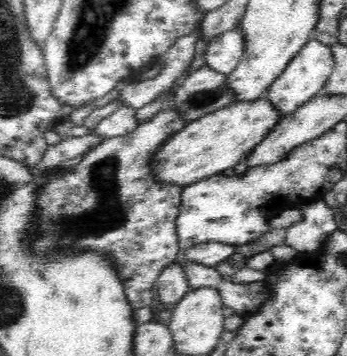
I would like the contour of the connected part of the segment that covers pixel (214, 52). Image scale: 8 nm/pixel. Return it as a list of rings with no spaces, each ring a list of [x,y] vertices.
[[[229,29],[208,43],[205,63],[211,69],[230,74],[240,62],[245,49],[242,29]]]

